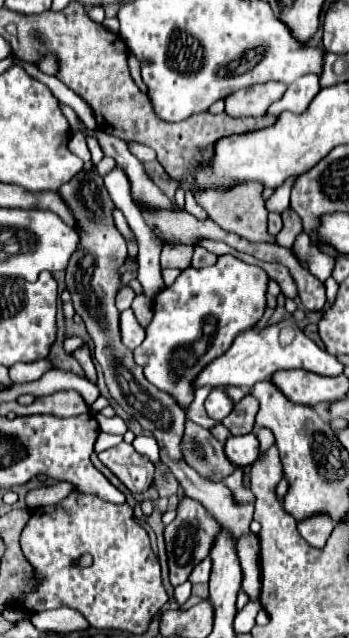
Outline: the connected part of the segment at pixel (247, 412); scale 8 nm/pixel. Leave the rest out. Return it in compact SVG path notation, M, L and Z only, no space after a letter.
M244 396L244 412L240 410L240 404L236 404L232 414L224 418L222 424L226 424L226 428L232 434L250 434L254 428L256 412L258 412L258 400L254 396Z

